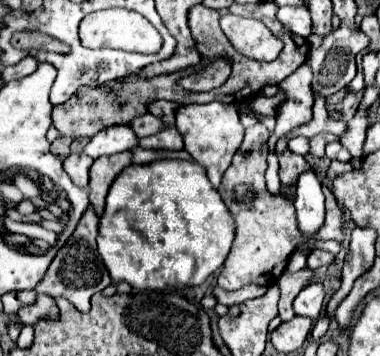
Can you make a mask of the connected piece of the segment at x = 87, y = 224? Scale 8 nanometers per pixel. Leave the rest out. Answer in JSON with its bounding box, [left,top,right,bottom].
[36,205,112,311]

